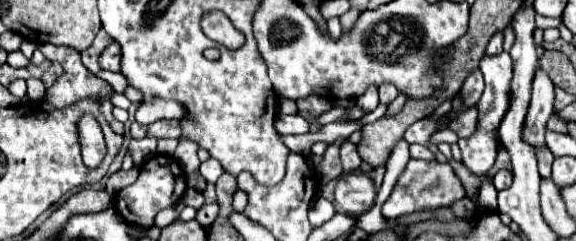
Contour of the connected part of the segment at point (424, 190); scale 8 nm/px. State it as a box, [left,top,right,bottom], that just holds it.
[382,159,466,219]

